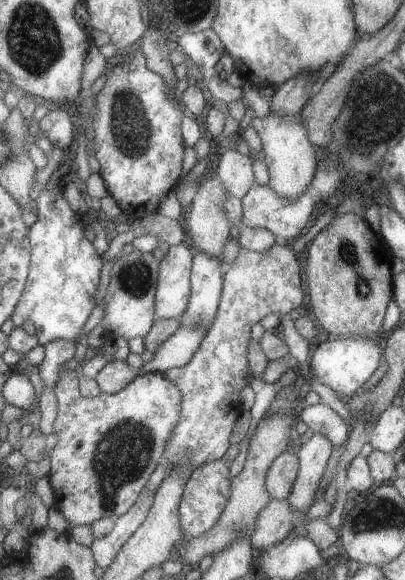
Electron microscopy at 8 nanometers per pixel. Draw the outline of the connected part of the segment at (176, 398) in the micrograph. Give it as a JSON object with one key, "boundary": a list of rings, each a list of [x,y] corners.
{"boundary":[[[61,366],[58,379],[52,388],[58,406],[53,425],[57,442],[49,451],[50,467],[47,474],[55,494],[53,508],[61,512],[70,528],[80,524],[91,524],[103,517],[116,519],[131,508],[162,457],[172,428],[178,421],[182,402],[182,394],[177,385],[164,373],[153,371],[137,374],[127,386],[116,393],[101,392],[95,398],[81,396],[78,376],[79,373],[75,370]]]}

